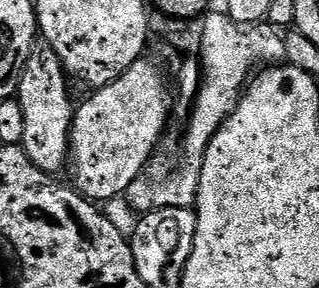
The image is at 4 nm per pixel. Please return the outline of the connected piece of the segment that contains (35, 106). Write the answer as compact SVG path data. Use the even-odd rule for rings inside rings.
M46 43L36 44L35 50L29 55L29 63L25 63L25 71L21 75L17 100L21 107L21 115L25 115L25 135L21 148L41 167L41 171L52 175L62 174L63 168L68 168L71 151L71 120L75 118L75 109L71 105L71 93L67 90L69 78L63 72L61 59L57 59L57 51Z

